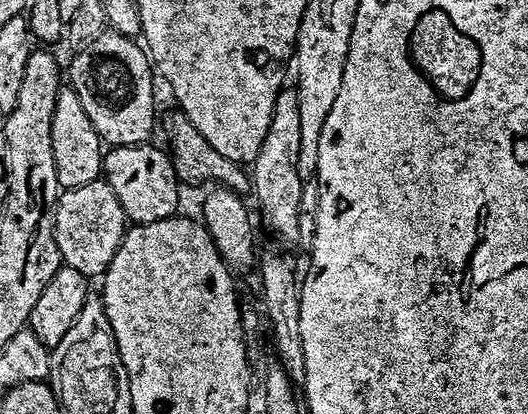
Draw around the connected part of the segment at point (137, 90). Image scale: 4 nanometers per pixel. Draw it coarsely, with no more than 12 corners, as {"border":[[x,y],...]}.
{"border":[[105,31],[66,77],[109,146],[157,128],[154,69],[131,37]]}

